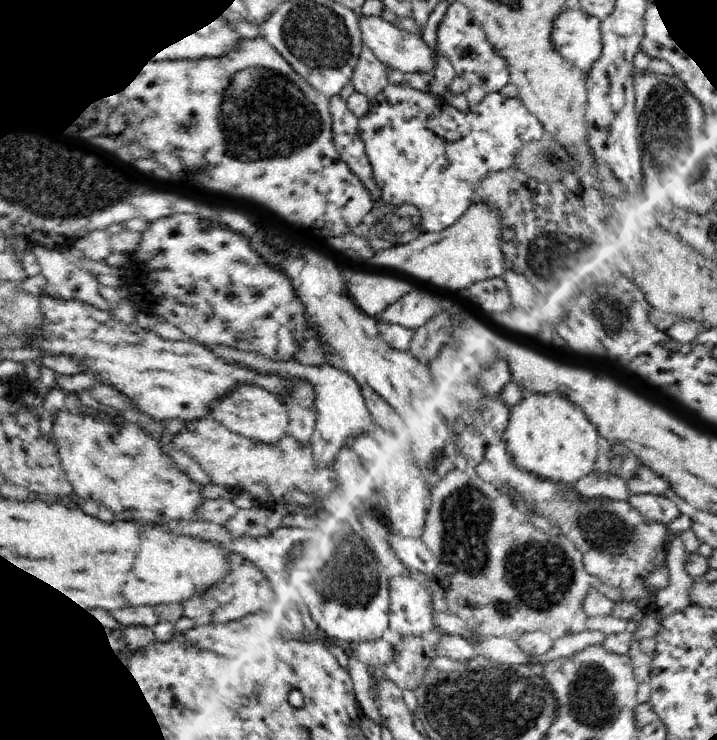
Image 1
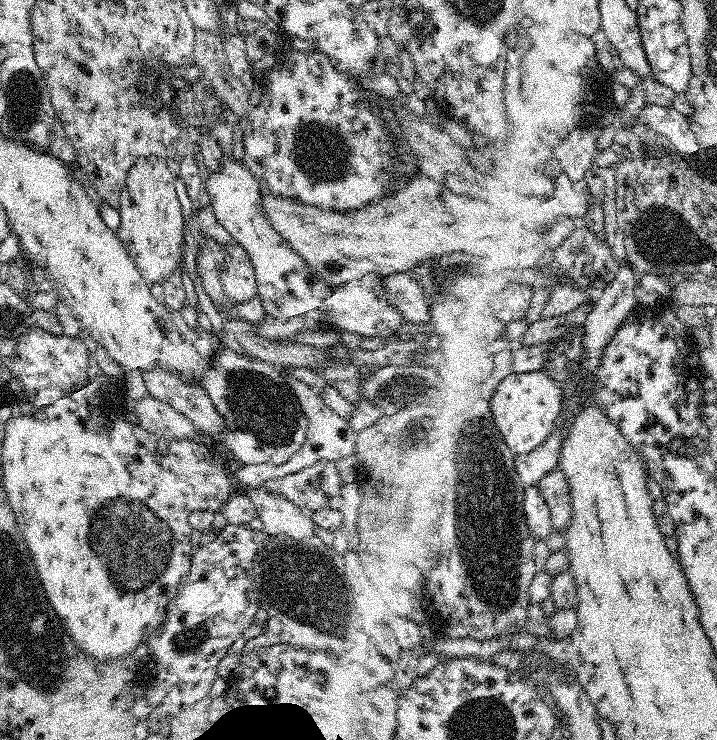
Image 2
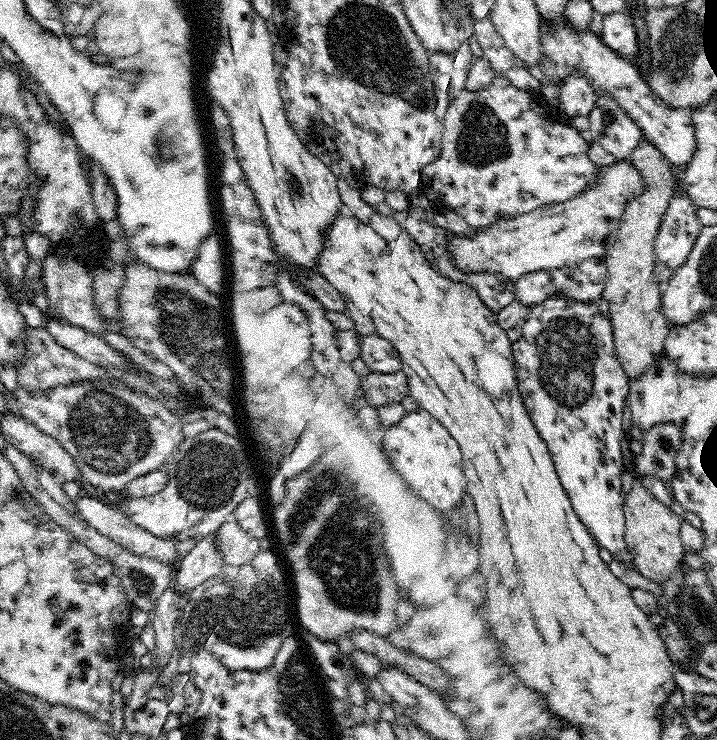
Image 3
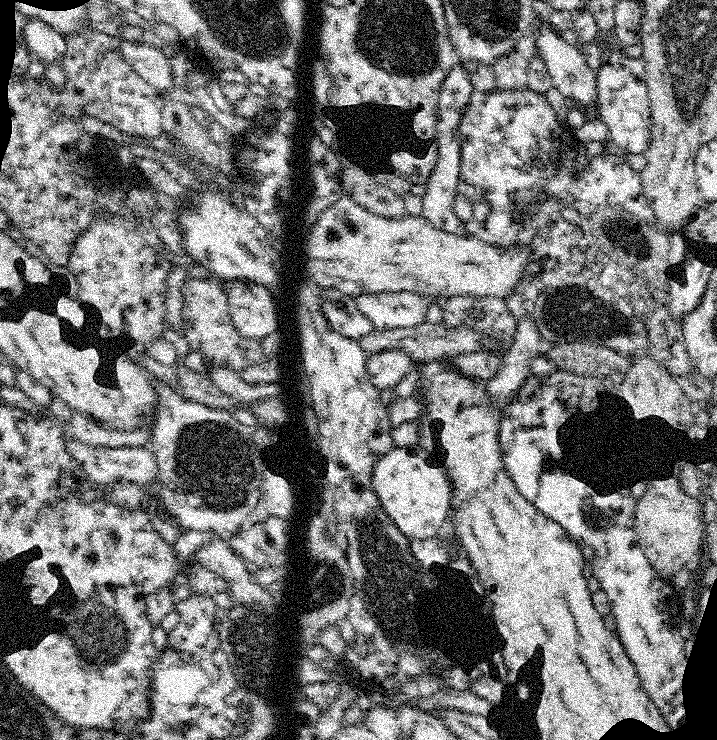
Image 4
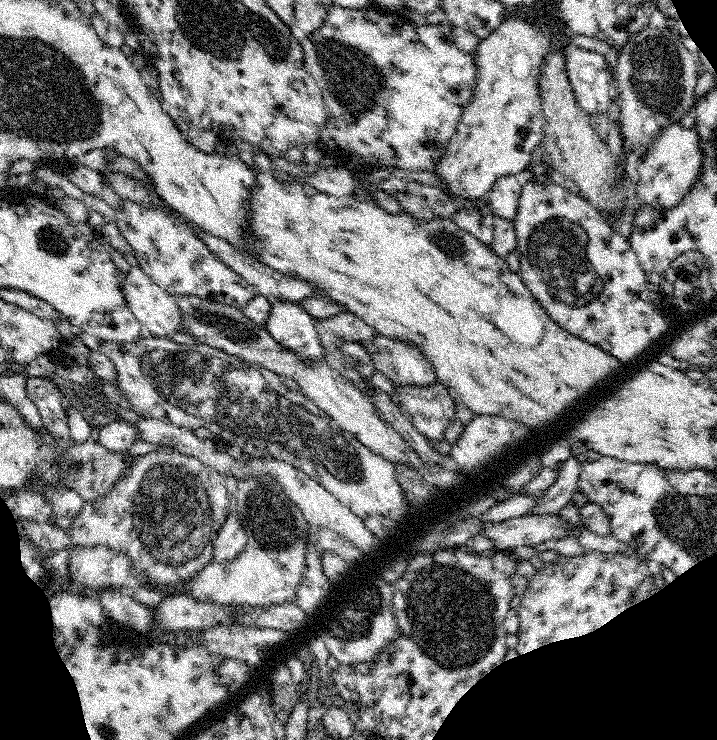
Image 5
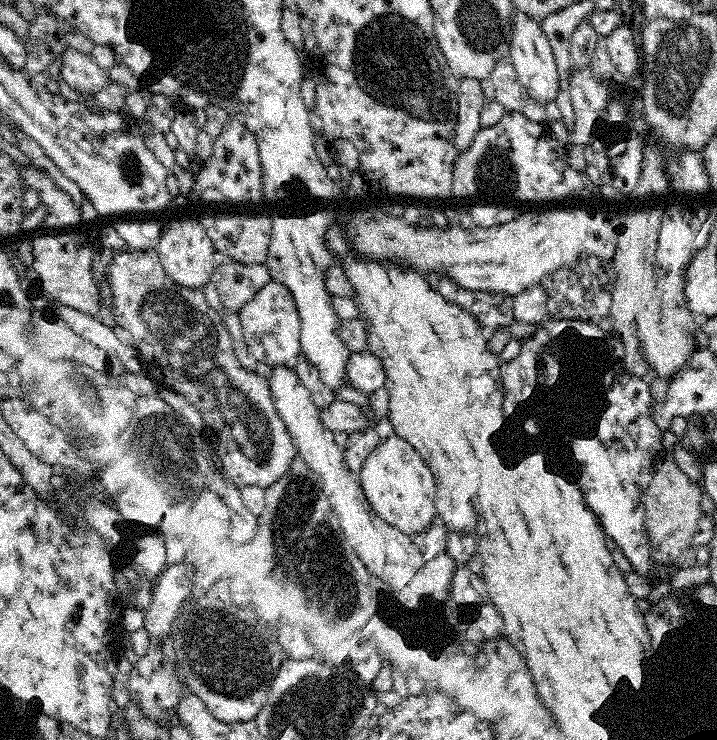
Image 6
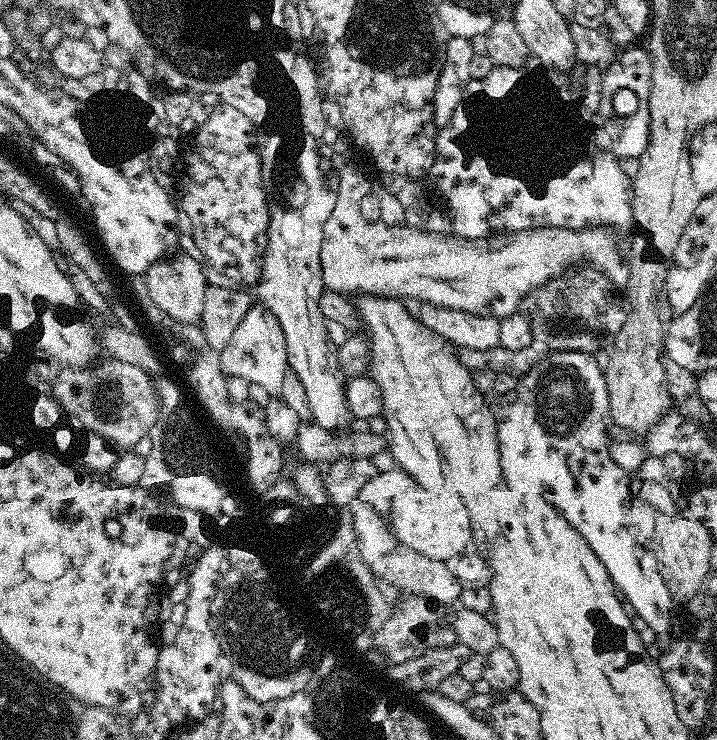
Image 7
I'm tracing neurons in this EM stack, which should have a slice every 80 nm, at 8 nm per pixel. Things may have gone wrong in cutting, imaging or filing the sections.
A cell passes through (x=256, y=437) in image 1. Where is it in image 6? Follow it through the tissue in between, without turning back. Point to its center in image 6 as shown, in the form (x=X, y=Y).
(x=185, y=251)

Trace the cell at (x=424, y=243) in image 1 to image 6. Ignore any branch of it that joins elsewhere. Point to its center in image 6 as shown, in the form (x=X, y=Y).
(x=511, y=259)

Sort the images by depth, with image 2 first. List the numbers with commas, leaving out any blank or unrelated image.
2, 4, 1, 7, 6, 3, 5

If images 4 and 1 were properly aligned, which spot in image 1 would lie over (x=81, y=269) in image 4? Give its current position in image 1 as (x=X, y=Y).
(x=97, y=485)

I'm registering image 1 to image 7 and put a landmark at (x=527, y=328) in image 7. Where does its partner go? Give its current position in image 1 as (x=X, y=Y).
(x=527, y=273)

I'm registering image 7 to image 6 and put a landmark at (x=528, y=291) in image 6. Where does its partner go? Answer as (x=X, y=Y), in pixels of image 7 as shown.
(x=517, y=312)

